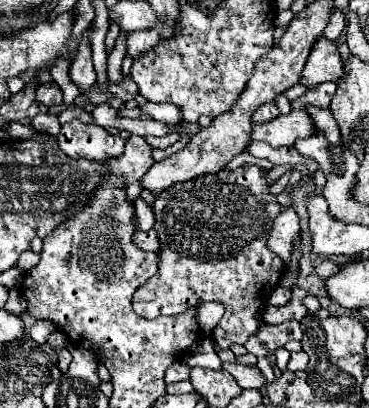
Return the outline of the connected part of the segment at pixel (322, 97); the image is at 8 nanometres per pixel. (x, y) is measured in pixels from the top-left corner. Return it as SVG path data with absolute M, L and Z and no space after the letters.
M324 82L320 86L314 86L306 90L298 100L292 102L292 110L306 110L308 106L318 106L318 108L330 108L332 96L336 92L336 82Z

